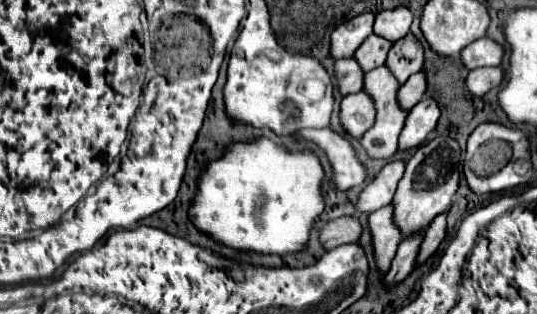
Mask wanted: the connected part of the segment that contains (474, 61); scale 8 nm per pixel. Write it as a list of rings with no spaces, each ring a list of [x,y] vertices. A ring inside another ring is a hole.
[[[476,39],[474,43],[470,43],[468,47],[462,49],[460,53],[460,61],[466,69],[478,69],[478,67],[492,67],[492,65],[500,65],[504,55],[504,49],[494,43],[492,39]]]

